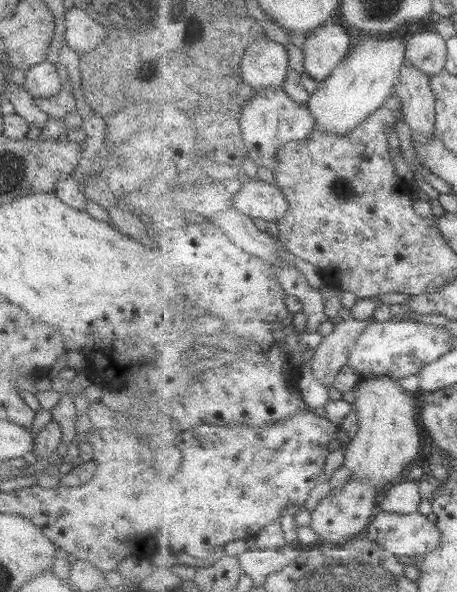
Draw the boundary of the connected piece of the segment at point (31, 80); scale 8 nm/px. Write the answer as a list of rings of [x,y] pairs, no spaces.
[[[43,60],[25,70],[23,89],[33,98],[55,97],[61,87],[61,79],[53,63]]]

